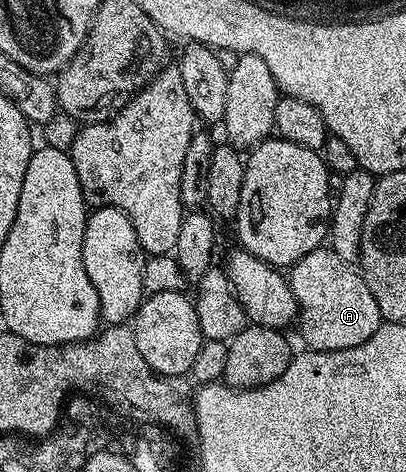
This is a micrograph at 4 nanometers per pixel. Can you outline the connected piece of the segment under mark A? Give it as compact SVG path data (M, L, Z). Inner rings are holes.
M322 247L303 255L303 259L296 261L288 270L289 286L297 300L299 310L299 325L301 321L301 337L308 348L313 351L339 351L340 349L354 349L359 343L367 343L371 335L375 335L377 328L383 323L379 303L375 303L375 295L367 287L361 277L360 268L356 264L339 259L335 251Z

